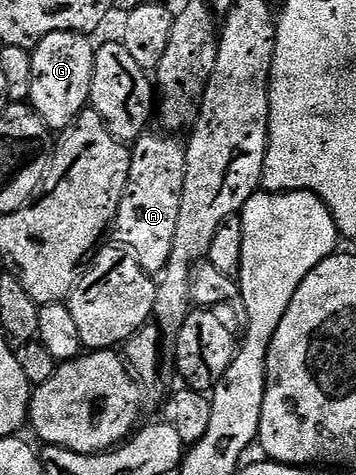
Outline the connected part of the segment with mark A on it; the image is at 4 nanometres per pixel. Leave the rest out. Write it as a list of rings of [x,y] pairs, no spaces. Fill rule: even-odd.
[[[144,132],[140,138],[136,138],[133,145],[130,147],[131,163],[129,164],[129,176],[127,183],[123,189],[123,195],[119,201],[119,207],[115,213],[115,220],[113,223],[113,230],[119,233],[118,241],[126,246],[128,250],[133,251],[137,256],[137,264],[141,264],[141,268],[146,274],[157,276],[165,268],[165,264],[169,260],[169,252],[173,248],[173,236],[177,232],[177,216],[181,212],[181,200],[183,199],[183,189],[185,188],[185,172],[187,171],[187,147],[182,141],[178,142],[178,137],[168,136],[163,134],[151,134],[152,132]]]

